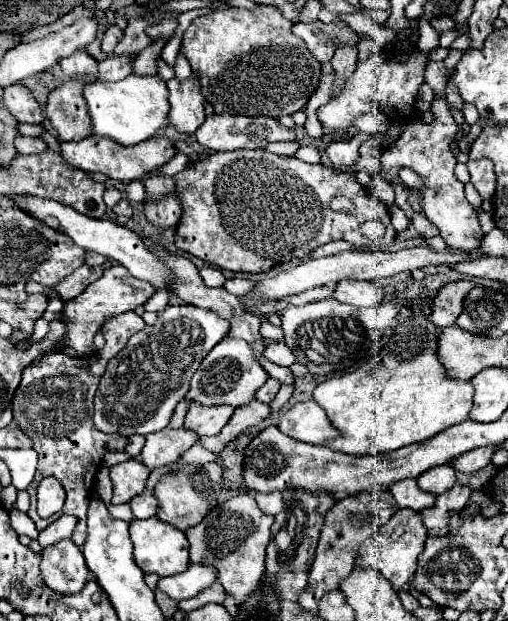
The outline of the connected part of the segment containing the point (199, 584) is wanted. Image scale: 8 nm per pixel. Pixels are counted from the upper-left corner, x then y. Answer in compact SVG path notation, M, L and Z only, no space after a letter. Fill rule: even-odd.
M191 564L185 572L161 578L157 582L157 590L167 594L169 598L181 602L185 598L197 596L201 590L209 588L215 582L215 570L211 566Z

